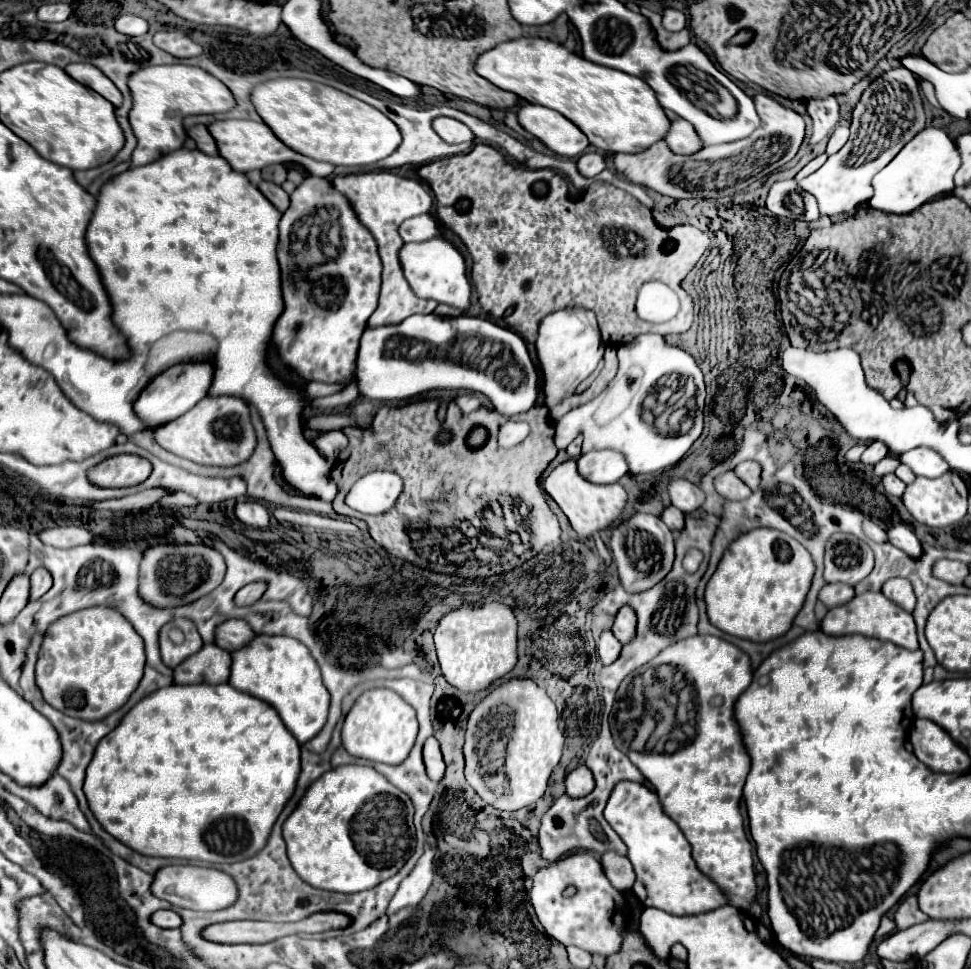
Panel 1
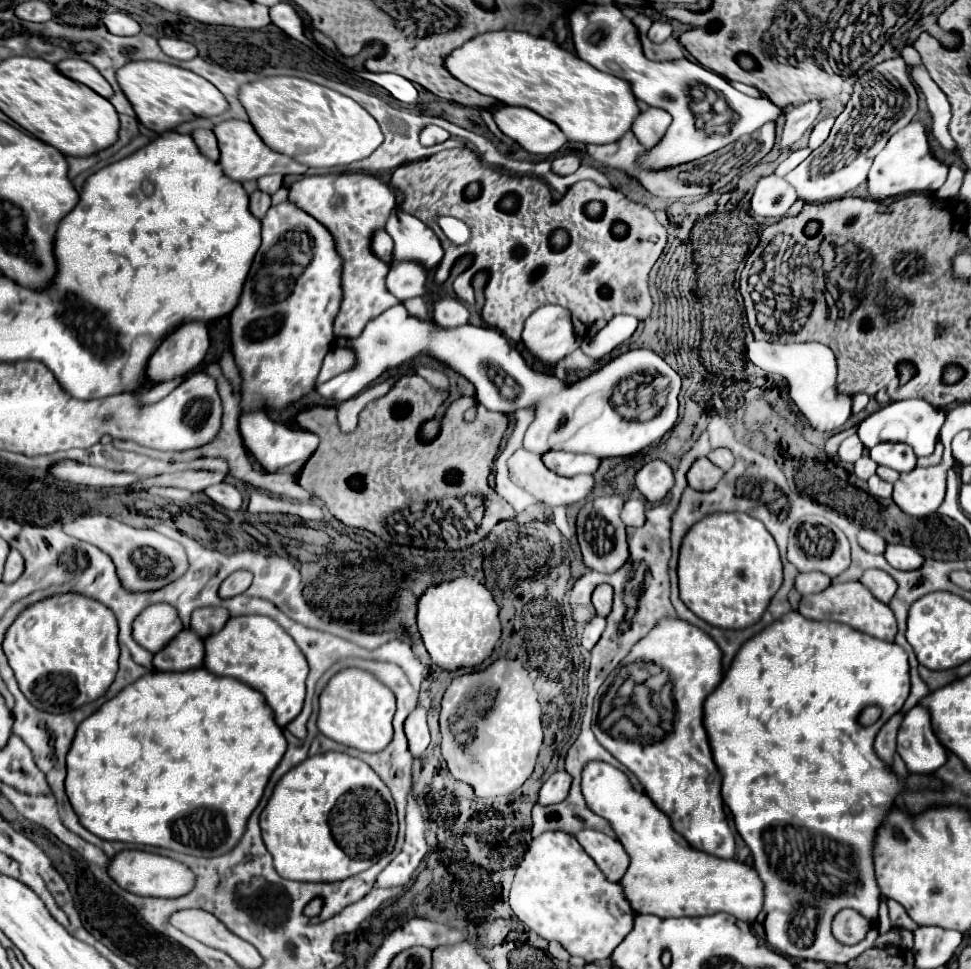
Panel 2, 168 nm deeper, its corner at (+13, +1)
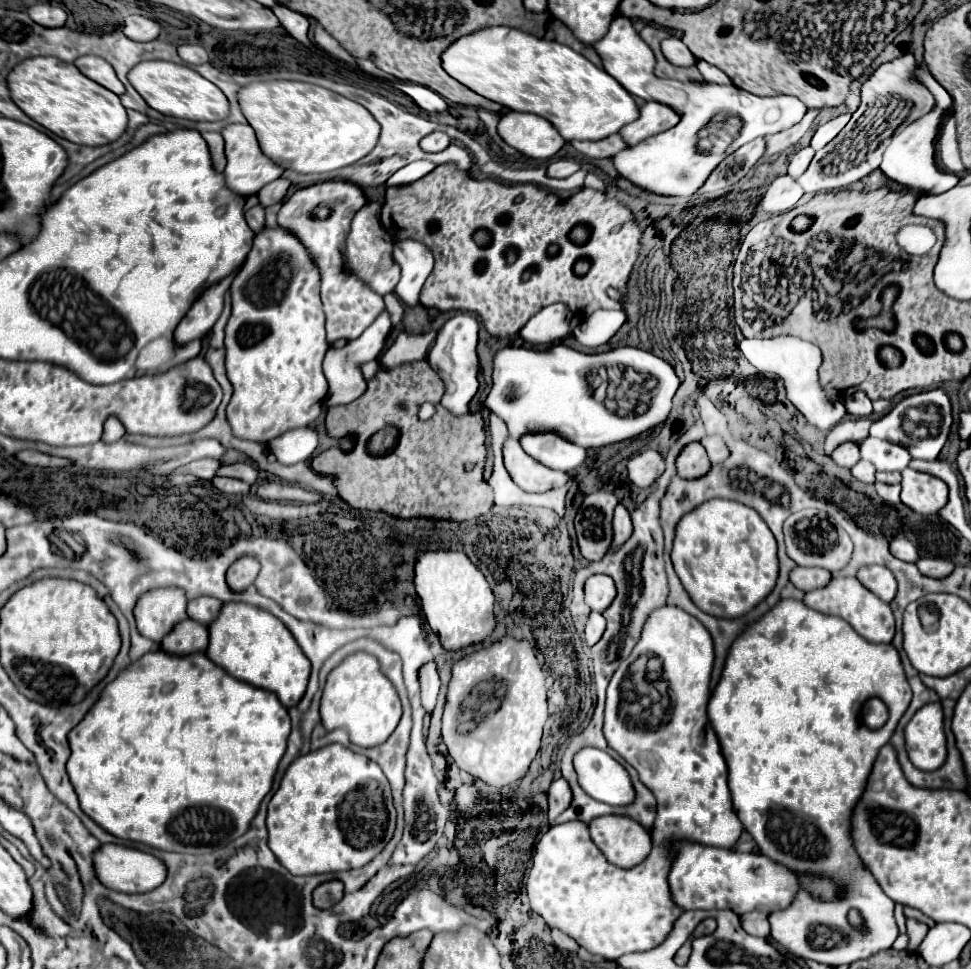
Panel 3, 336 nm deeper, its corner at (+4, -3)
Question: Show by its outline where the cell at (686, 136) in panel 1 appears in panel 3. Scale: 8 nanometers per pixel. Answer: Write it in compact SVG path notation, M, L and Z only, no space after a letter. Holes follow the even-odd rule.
M646 101L640 107L640 117L632 123L628 123L626 127L622 127L618 131L618 135L626 141L626 145L636 145L642 139L662 133L670 127L674 127L680 121L680 115L670 109L668 105L656 103L656 101Z

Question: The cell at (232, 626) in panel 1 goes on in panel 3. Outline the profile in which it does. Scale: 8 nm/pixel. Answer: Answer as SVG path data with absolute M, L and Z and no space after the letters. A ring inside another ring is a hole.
M198 597L198 599L192 599L188 601L188 607L186 607L186 613L190 619L196 619L204 625L212 623L212 619L218 615L220 611L220 601L214 599L214 597Z

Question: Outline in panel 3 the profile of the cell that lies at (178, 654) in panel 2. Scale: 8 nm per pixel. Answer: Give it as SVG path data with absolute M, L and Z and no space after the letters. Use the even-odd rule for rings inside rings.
M194 619L180 621L160 641L160 647L164 651L176 653L176 655L188 655L188 653L204 651L208 647L208 629Z

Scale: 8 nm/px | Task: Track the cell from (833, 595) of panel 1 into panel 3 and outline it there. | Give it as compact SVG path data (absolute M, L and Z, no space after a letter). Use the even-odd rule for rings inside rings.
M796 565L788 577L790 577L790 583L802 591L812 591L812 589L824 587L832 579L830 571L826 571L822 567L800 567L800 565Z

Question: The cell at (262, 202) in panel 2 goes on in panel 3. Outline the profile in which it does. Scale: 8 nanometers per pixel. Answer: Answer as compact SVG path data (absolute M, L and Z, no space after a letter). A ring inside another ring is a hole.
M260 205L248 209L248 211L244 213L244 217L246 217L248 227L250 227L254 233L260 233L260 231L264 229L264 209L262 209Z

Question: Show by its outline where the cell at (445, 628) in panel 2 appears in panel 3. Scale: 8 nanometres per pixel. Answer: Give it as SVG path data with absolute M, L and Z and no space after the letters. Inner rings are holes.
M422 551L414 565L414 585L418 597L422 599L422 613L426 615L432 631L438 633L444 649L456 651L472 643L480 643L492 633L496 625L492 589L464 551Z

